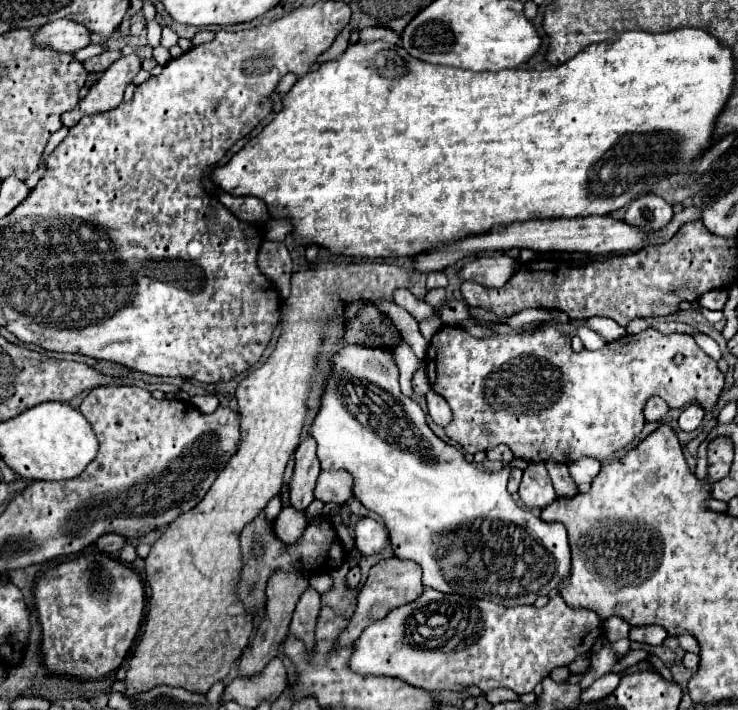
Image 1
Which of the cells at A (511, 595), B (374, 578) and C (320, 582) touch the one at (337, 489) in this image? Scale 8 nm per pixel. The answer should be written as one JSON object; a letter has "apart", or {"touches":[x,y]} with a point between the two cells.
{"A":{"touches":[345,470]},"B":"apart","C":"apart"}

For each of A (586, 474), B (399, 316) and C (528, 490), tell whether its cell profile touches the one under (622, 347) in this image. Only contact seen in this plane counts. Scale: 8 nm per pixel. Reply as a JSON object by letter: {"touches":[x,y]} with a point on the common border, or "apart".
{"A":{"touches":[586,457]},"B":{"touches":[426,350]},"C":{"touches":[537,462]}}

